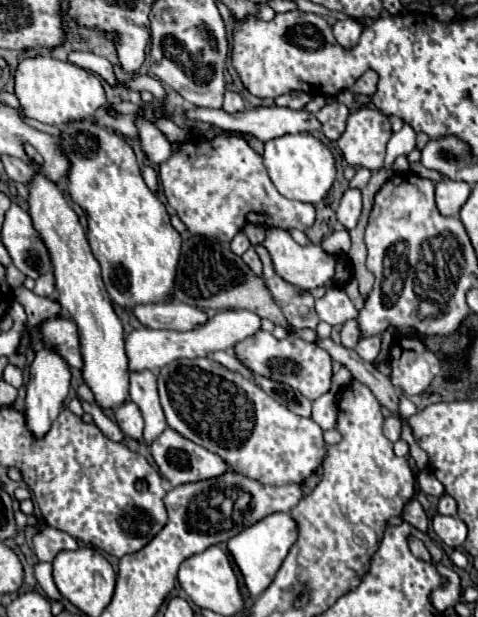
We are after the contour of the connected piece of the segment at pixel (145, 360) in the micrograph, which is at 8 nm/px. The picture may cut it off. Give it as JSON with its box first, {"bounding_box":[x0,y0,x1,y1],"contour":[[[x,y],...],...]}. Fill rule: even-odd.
{"bounding_box":[126,310,262,372],"contour":[[[222,310],[216,312],[212,318],[208,318],[206,324],[200,324],[188,332],[180,330],[150,330],[140,328],[126,336],[126,358],[128,358],[128,370],[130,372],[144,372],[158,368],[178,360],[178,358],[198,358],[198,356],[210,356],[216,350],[230,352],[238,342],[244,338],[256,334],[262,328],[262,318],[250,310]]]}

